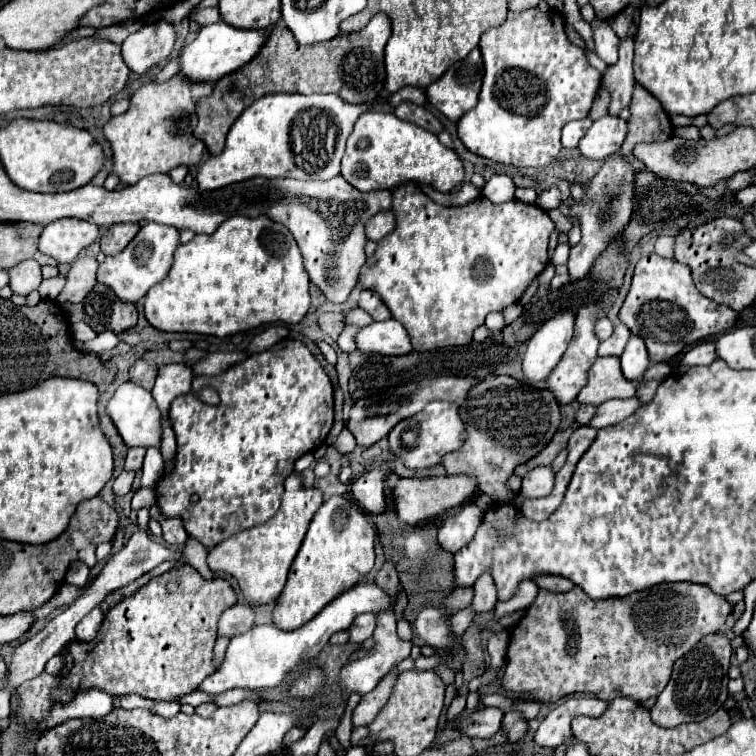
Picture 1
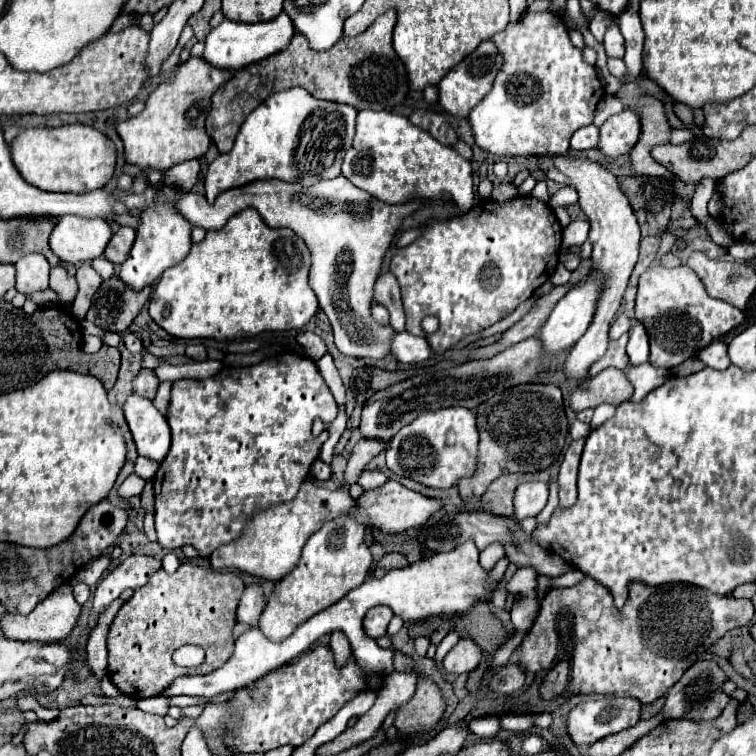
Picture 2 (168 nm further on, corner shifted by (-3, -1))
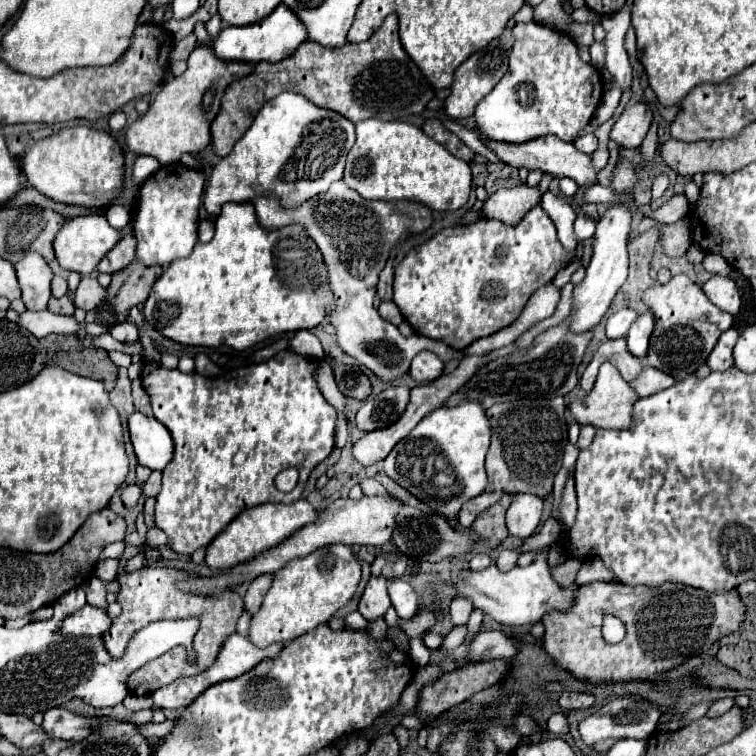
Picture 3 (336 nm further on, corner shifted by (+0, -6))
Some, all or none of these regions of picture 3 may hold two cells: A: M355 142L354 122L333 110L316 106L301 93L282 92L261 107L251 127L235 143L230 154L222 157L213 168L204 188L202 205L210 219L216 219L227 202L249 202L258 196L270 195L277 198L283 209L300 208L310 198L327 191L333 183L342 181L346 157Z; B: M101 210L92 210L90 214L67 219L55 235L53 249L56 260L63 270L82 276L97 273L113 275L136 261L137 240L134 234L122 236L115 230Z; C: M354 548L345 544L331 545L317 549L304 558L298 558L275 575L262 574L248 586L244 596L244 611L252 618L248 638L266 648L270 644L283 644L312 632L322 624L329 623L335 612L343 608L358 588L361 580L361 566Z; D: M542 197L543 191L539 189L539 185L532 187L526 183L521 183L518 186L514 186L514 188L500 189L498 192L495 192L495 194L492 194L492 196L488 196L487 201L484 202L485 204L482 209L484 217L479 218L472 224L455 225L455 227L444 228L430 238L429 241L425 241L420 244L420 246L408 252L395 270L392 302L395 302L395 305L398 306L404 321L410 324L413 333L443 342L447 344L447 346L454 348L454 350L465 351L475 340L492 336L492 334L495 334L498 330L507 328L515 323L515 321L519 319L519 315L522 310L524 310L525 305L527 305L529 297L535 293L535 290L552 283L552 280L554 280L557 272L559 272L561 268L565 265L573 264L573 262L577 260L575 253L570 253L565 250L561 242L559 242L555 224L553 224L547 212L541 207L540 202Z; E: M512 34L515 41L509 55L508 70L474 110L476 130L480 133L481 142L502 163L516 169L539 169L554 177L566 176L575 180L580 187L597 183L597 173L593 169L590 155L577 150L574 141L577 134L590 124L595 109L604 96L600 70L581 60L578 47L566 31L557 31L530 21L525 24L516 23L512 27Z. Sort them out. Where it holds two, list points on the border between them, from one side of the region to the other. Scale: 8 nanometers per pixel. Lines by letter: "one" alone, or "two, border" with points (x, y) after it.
A: one
B: two, border (122, 236), (98, 262), (95, 268), (97, 272)
C: two, border (274, 575), (260, 607), (253, 615)
D: two, border (539, 203), (533, 205), (514, 226), (495, 218), (484, 217)
E: two, border (480, 135), (499, 141), (520, 143), (540, 135), (553, 134), (573, 143)

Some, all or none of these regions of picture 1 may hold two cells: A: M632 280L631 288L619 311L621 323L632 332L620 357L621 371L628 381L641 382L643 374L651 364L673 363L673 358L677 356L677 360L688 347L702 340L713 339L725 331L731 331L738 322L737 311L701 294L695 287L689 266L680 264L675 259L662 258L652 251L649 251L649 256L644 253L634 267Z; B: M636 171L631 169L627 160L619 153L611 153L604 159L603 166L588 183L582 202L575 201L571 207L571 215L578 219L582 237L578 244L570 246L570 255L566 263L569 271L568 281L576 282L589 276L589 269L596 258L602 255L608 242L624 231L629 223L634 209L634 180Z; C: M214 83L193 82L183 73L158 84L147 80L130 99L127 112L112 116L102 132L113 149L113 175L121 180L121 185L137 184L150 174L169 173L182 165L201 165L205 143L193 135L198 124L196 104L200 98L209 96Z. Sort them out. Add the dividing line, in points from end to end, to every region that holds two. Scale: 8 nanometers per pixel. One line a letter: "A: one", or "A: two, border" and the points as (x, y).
A: two, border (632, 335), (642, 340), (648, 354), (648, 360), (651, 363)
B: one
C: one

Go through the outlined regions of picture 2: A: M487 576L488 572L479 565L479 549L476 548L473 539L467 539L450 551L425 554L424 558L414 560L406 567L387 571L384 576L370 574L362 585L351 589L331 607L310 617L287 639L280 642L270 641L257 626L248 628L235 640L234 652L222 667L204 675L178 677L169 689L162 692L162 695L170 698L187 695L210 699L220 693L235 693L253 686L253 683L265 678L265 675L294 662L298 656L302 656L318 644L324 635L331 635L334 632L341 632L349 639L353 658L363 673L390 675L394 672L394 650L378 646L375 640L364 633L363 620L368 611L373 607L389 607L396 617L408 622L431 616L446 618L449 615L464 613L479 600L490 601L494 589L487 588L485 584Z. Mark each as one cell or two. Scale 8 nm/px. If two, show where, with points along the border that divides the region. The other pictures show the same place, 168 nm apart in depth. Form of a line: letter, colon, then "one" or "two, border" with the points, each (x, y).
A: one

